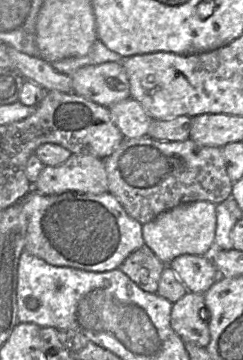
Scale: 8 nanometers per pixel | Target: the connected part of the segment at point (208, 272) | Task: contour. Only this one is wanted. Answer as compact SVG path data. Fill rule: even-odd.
M184 254L174 258L168 266L175 271L188 292L204 294L222 278L210 256Z

